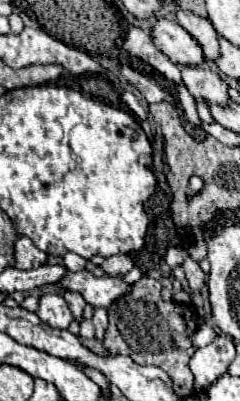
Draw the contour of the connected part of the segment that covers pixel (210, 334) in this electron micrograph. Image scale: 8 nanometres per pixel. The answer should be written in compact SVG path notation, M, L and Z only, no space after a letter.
M201 324L201 328L197 330L197 334L193 336L193 340L195 340L195 346L197 348L201 348L201 346L207 346L209 342L213 342L215 340L215 330L211 328L211 326L207 326L207 324Z

